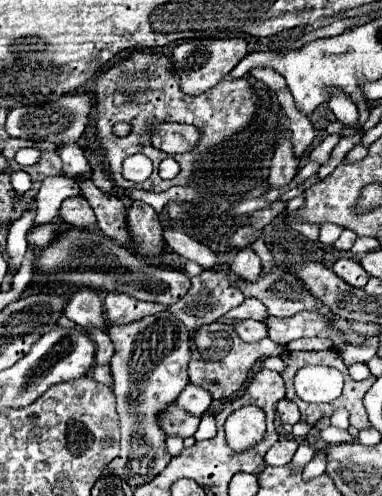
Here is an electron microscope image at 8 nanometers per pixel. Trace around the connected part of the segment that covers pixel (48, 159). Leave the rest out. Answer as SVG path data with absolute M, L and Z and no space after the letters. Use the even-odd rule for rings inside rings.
M38 144L38 150L40 150L40 162L36 162L34 166L28 166L28 174L32 176L34 184L40 184L40 180L44 180L46 176L62 174L62 160L54 152L56 146L54 144Z

